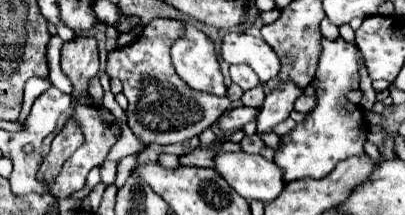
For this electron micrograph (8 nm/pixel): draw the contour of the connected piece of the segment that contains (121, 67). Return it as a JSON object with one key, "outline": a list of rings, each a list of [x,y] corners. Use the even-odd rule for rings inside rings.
{"outline":[[[152,19],[140,37],[108,55],[106,71],[110,77],[118,77],[122,81],[124,95],[130,103],[126,109],[128,127],[146,145],[172,145],[188,141],[216,123],[218,117],[230,109],[228,97],[194,91],[176,75],[170,61],[170,47],[172,39],[178,35],[182,35],[182,23],[174,19]]]}

